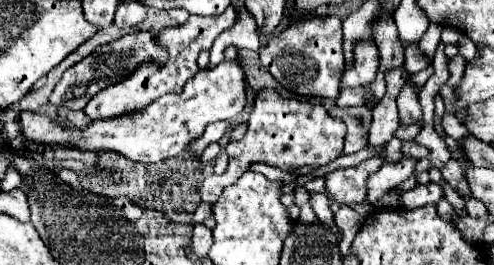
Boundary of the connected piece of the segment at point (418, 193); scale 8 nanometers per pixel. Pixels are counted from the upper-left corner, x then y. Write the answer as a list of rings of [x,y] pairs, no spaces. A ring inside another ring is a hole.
[[[417,186],[409,192],[405,192],[400,198],[400,203],[403,208],[413,210],[413,208],[419,208],[425,204],[433,204],[437,200],[439,200],[439,196],[435,196],[435,188],[419,188]]]

